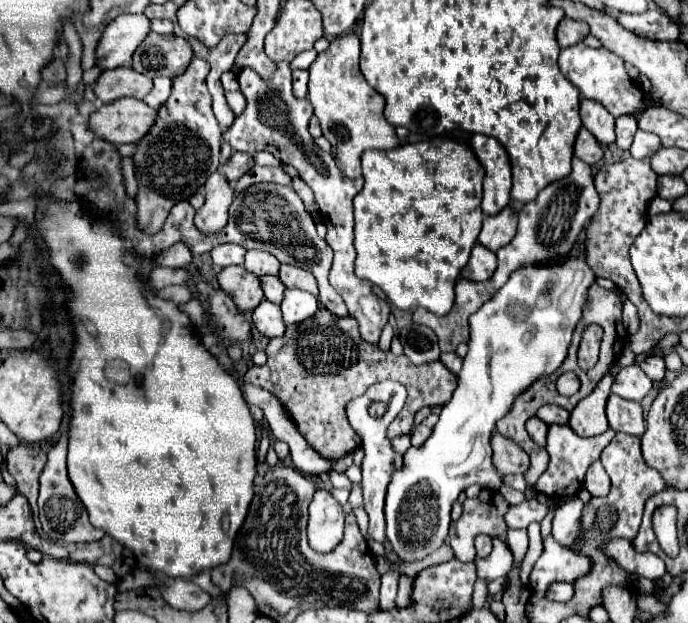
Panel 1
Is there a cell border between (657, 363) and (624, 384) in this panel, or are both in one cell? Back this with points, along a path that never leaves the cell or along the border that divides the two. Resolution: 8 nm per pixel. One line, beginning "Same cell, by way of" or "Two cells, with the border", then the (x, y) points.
Two cells, with the border (638, 362), (638, 365), (641, 367), (641, 370), (645, 372), (645, 374), (649, 376), (649, 378), (656, 385)

